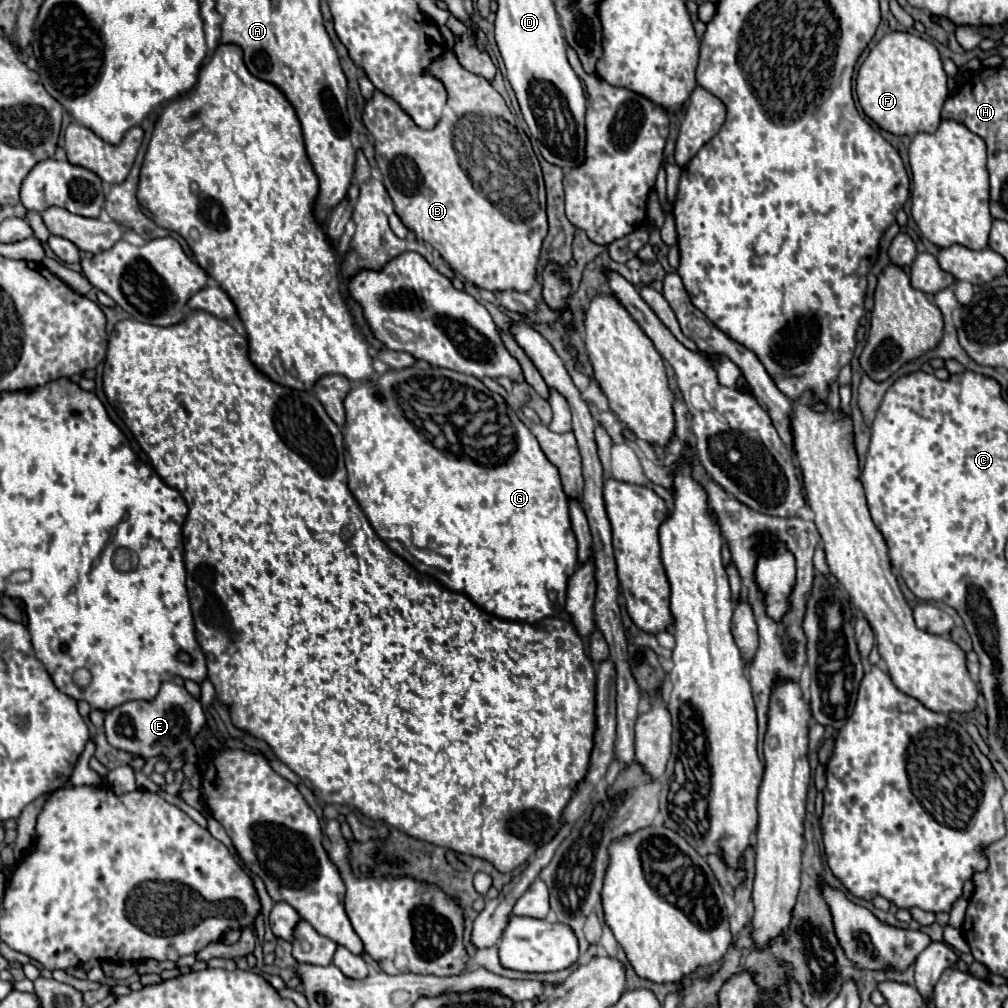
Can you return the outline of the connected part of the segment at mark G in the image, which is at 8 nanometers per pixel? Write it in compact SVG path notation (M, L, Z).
M412 365L406 369L388 369L386 373L372 377L368 381L356 383L346 399L346 423L342 427L344 433L344 447L346 447L346 469L348 469L348 485L360 507L364 509L370 525L380 535L380 539L402 559L406 559L418 571L436 577L444 587L468 595L480 609L508 619L508 621L524 621L524 623L538 623L544 617L560 615L566 605L566 587L568 577L576 569L576 537L572 533L572 525L568 521L568 497L564 497L564 489L560 485L560 475L556 465L548 461L544 451L540 449L536 437L532 437L530 429L518 419L516 411L506 405L504 413L504 399L490 393L480 379L468 377L450 369L438 369L430 365Z

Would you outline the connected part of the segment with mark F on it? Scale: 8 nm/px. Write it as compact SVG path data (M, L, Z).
M910 33L884 35L858 71L856 95L864 113L884 131L910 137L920 131L934 133L942 121L942 105L948 99L948 77L938 49Z

